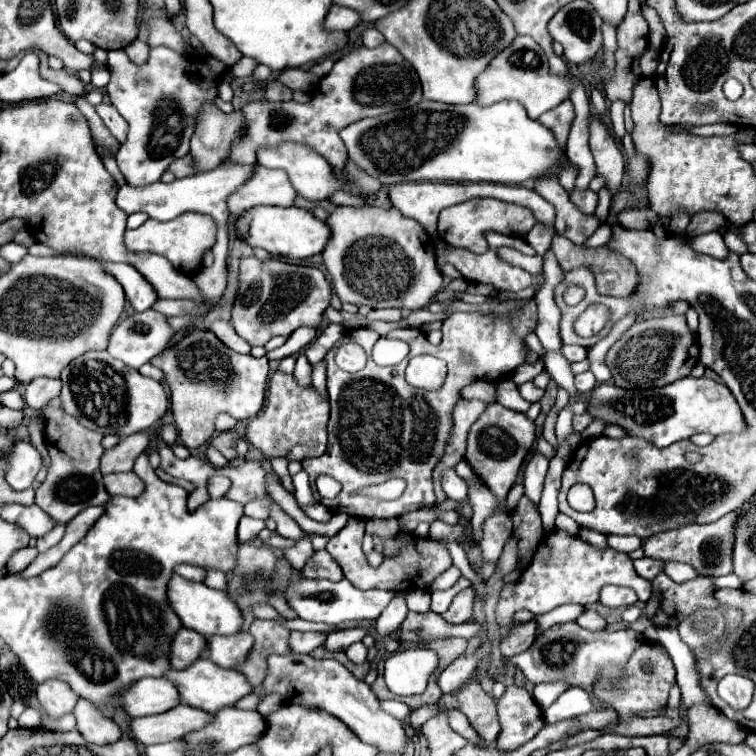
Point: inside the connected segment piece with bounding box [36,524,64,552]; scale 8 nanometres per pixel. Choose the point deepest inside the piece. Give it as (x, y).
(55, 536)

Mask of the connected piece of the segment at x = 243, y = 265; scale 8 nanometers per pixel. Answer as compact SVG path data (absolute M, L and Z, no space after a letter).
M256 256L240 262L238 294L232 304L232 324L250 346L264 346L274 336L290 336L300 326L318 328L324 310L330 306L332 286L326 276L312 266L288 264L278 258L258 260Z

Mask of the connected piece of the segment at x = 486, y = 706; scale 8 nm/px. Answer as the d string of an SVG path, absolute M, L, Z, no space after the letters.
M470 682L464 690L458 694L460 710L468 716L472 728L476 728L480 740L486 746L496 744L500 724L496 714L496 700L490 698L478 682Z

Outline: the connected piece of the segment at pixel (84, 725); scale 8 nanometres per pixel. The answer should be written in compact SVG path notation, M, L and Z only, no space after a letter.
M80 698L76 708L74 708L74 716L78 720L78 732L84 736L84 740L92 742L92 744L112 744L122 736L120 726L104 716L92 702L88 702L86 698Z

